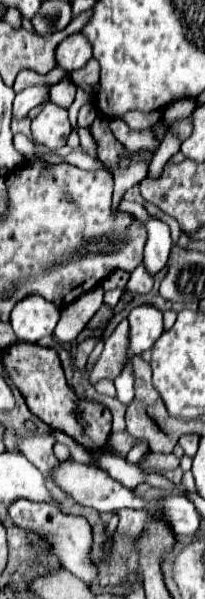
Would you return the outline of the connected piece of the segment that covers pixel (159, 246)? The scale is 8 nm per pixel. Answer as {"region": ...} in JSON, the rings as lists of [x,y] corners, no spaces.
{"region":[[[123,202],[121,210],[131,212],[133,216],[137,216],[141,222],[145,222],[147,226],[147,244],[145,244],[145,266],[147,270],[161,270],[167,264],[167,256],[171,250],[171,236],[169,236],[169,226],[165,222],[161,222],[159,218],[153,218],[143,206],[139,204],[131,204],[131,202]]]}

